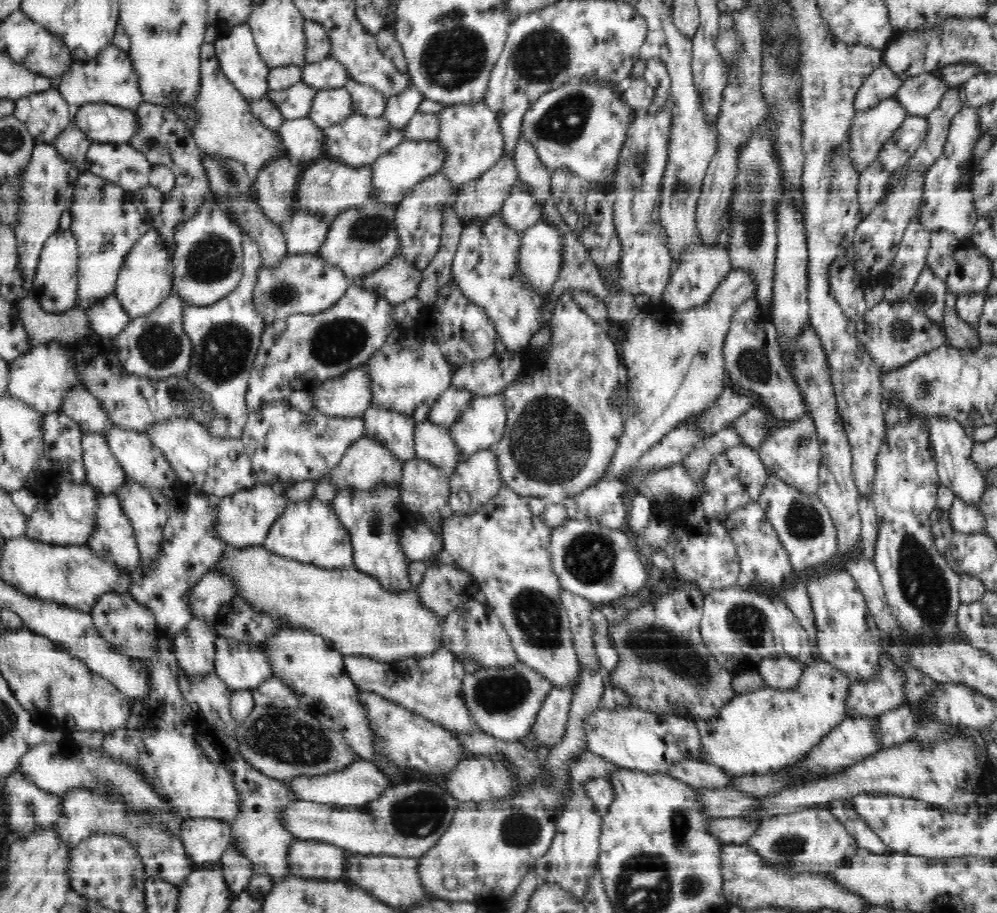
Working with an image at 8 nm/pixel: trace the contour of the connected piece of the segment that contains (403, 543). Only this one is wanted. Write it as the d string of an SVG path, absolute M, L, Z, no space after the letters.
M412 524L401 530L400 546L409 562L432 559L443 554L442 540L428 524Z

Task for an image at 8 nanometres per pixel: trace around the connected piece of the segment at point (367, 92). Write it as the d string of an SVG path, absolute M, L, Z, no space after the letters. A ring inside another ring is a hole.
M352 79L344 87L352 95L354 113L366 117L383 117L386 112L387 100L382 93Z

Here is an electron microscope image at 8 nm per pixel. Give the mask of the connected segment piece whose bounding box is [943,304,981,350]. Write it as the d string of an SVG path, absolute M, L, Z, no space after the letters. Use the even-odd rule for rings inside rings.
M944 304L943 328L947 338L946 344L960 350L970 350L980 346L980 337L975 327L970 327L958 315L957 311Z

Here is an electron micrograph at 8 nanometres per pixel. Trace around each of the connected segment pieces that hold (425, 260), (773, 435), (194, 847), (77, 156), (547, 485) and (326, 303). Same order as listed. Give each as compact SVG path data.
M441 172L435 173L432 177L414 186L403 201L397 205L395 212L395 229L400 239L400 253L410 264L418 270L424 270L436 252L440 249L442 240L442 215L446 207L455 207L457 193L453 192L453 186Z
M804 414L792 424L777 428L764 437L761 445L756 450L761 464L768 472L772 472L777 480L792 486L797 492L805 496L815 496L820 486L819 468L821 461L820 441L817 437L813 419Z
M208 818L189 819L181 826L179 839L184 843L185 853L193 867L200 868L204 864L219 862L230 845L231 825L224 821Z
M74 118L71 124L53 141L56 145L58 154L64 161L72 163L80 172L86 170L86 152L90 148L91 143L86 139L84 133L78 130Z
M566 290L566 292L560 296L560 300L556 302L555 309L548 322L551 326L551 336L550 347L545 351L547 353L543 353L540 356L536 354L536 356L532 356L532 358L526 356L524 362L530 362L530 364L532 364L530 370L528 370L530 374L517 374L517 378L514 382L510 383L508 388L504 388L500 392L505 402L505 431L504 436L492 446L502 484L520 497L534 496L534 498L544 498L547 505L561 505L560 500L576 496L576 494L582 492L585 488L588 488L590 485L604 478L611 458L618 448L619 441L622 440L624 421L626 420L616 408L613 408L612 404L609 404L610 395L618 389L618 383L623 379L622 367L620 365L616 346L614 346L614 342L610 339L607 330L598 325L593 318L590 318L590 316L573 301L571 297L572 291L574 290Z
M315 253L292 254L275 267L262 266L254 287L253 303L263 324L272 324L292 314L316 314L328 310L344 296L349 286L350 280L340 269L329 268Z

